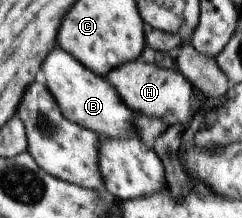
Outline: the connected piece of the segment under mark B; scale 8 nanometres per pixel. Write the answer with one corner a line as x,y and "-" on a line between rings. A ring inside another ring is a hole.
57,44
53,45
49,54
45,56
40,69
45,77
44,85
53,96
59,112
62,112
67,120
105,138
135,135
136,114
123,104
113,86
109,86
104,77
93,74

